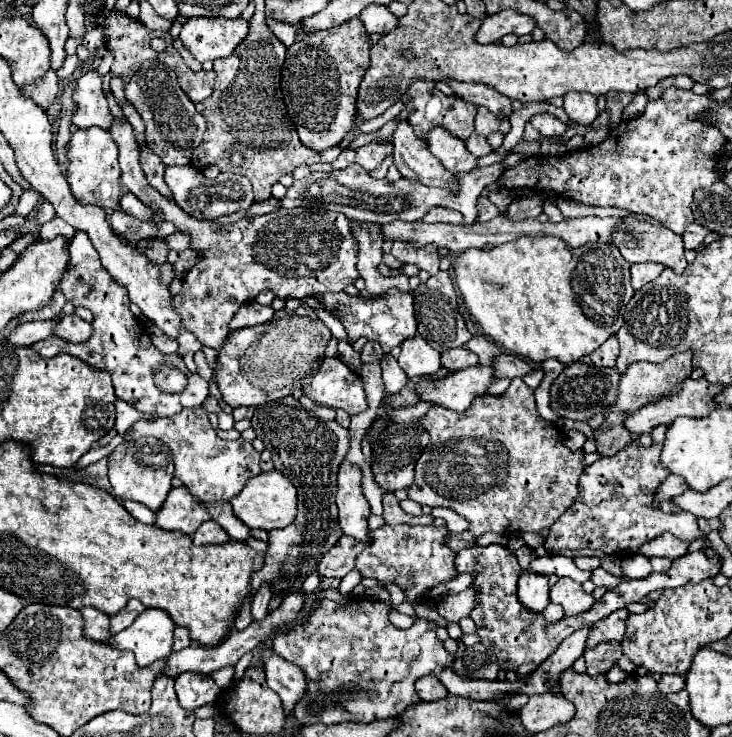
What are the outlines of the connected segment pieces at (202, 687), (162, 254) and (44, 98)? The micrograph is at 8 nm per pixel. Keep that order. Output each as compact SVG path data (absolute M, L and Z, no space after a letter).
M181 673L175 677L175 691L181 707L193 711L215 701L221 695L221 689L209 675L199 673Z
M165 237L155 239L153 245L147 249L149 261L155 261L155 263L165 263L167 261L167 253L169 253L169 245L165 243Z
M49 69L47 75L43 75L33 85L23 87L23 93L27 93L27 97L37 101L43 109L49 109L49 105L57 97L57 91L59 91L59 79L57 79L57 71L55 69Z

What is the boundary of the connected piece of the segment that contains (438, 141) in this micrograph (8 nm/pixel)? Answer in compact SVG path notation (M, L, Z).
M439 125L427 133L425 143L429 153L435 155L451 173L471 171L477 163L477 157L467 151L465 143Z

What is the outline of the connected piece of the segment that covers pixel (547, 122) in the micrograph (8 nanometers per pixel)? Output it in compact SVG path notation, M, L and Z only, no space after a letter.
M541 113L541 115L535 115L531 119L531 125L545 137L551 137L551 135L563 135L567 131L567 127L551 113Z

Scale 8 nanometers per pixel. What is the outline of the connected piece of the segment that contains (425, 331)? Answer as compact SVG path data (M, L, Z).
M439 271L437 275L429 277L427 283L421 283L415 291L415 317L417 317L417 333L433 345L433 349L437 351L445 351L445 349L453 349L453 347L463 347L473 335L467 331L465 321L459 313L457 307L457 293L453 289L451 277L447 271Z

